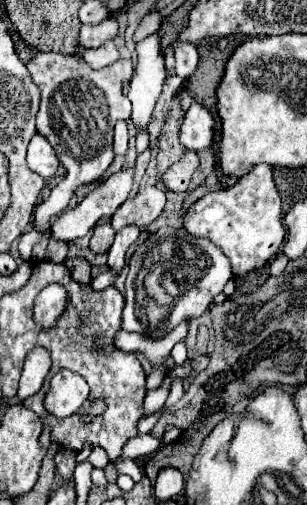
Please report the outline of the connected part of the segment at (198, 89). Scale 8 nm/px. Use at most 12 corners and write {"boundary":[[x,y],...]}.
{"boundary":[[248,35],[204,39],[186,87],[216,113],[216,89]]}

